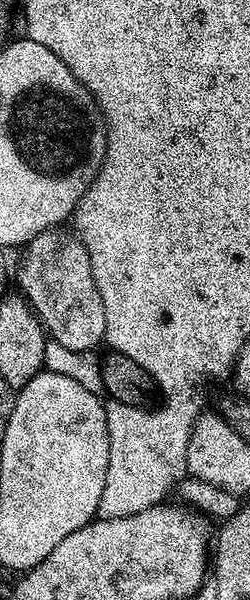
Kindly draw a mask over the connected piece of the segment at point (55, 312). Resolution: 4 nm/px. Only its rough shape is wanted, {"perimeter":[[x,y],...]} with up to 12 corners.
{"perimeter":[[82,240],[25,244],[19,288],[47,336],[93,352],[104,301]]}

